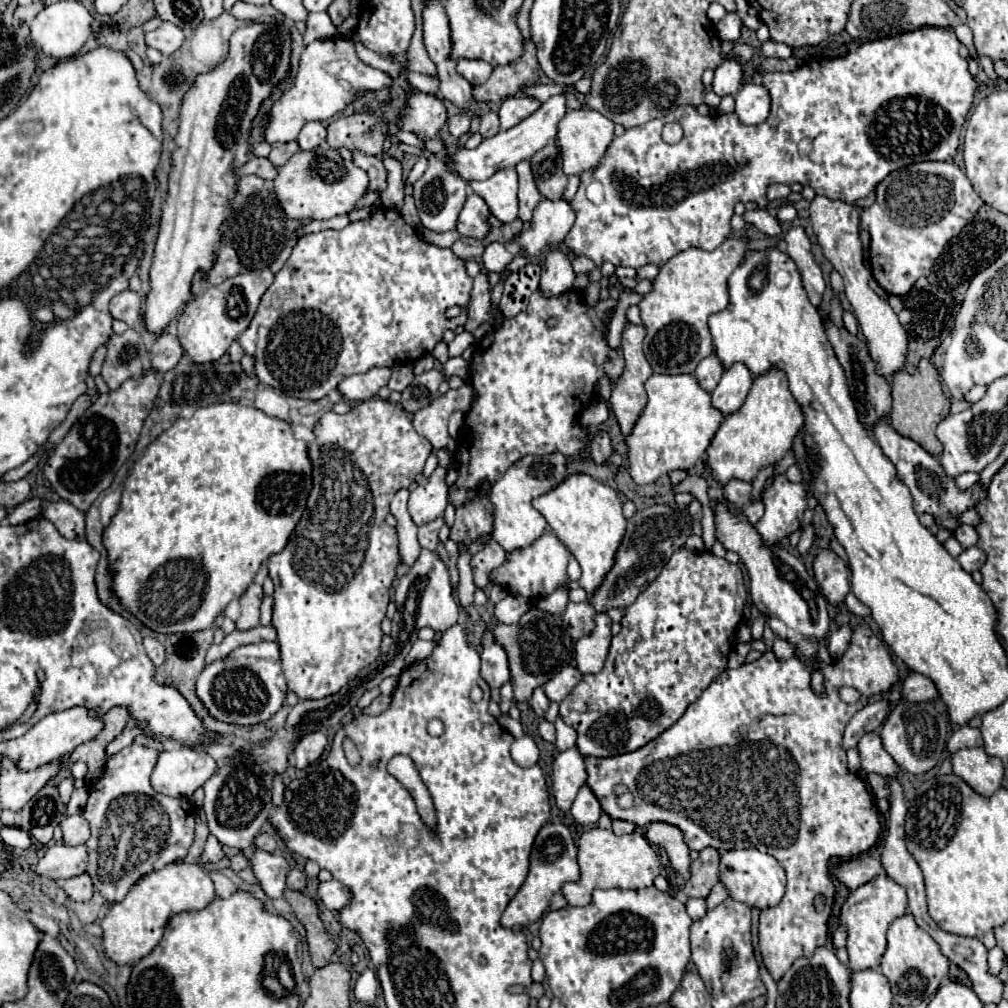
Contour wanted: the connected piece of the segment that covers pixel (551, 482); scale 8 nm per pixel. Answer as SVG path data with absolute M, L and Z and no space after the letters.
M561 453L551 455L525 455L515 465L511 465L505 475L493 483L489 489L489 501L493 505L493 531L491 539L497 541L505 551L521 549L531 545L547 527L543 515L531 505L533 497L551 491L557 483L565 479L565 457Z

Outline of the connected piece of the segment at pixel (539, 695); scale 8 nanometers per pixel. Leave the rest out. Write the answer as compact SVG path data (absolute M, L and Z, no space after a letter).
M537 687L537 689L533 691L533 695L531 695L531 699L529 699L529 705L533 707L533 713L535 713L537 717L543 717L543 715L545 715L545 711L547 711L547 707L549 707L549 699L547 699L547 695L545 695L545 691L543 691L541 687Z

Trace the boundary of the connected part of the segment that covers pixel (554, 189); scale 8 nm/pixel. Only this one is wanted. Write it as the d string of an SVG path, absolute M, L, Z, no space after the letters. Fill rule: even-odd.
M555 143L545 145L531 157L531 169L535 185L545 199L559 199L567 185L567 175L563 173L563 163Z

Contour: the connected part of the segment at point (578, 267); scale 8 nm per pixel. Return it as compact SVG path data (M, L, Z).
M577 257L575 259L575 273L577 275L583 275L583 273L591 275L593 269L595 269L595 263L591 259L587 259L587 257Z

